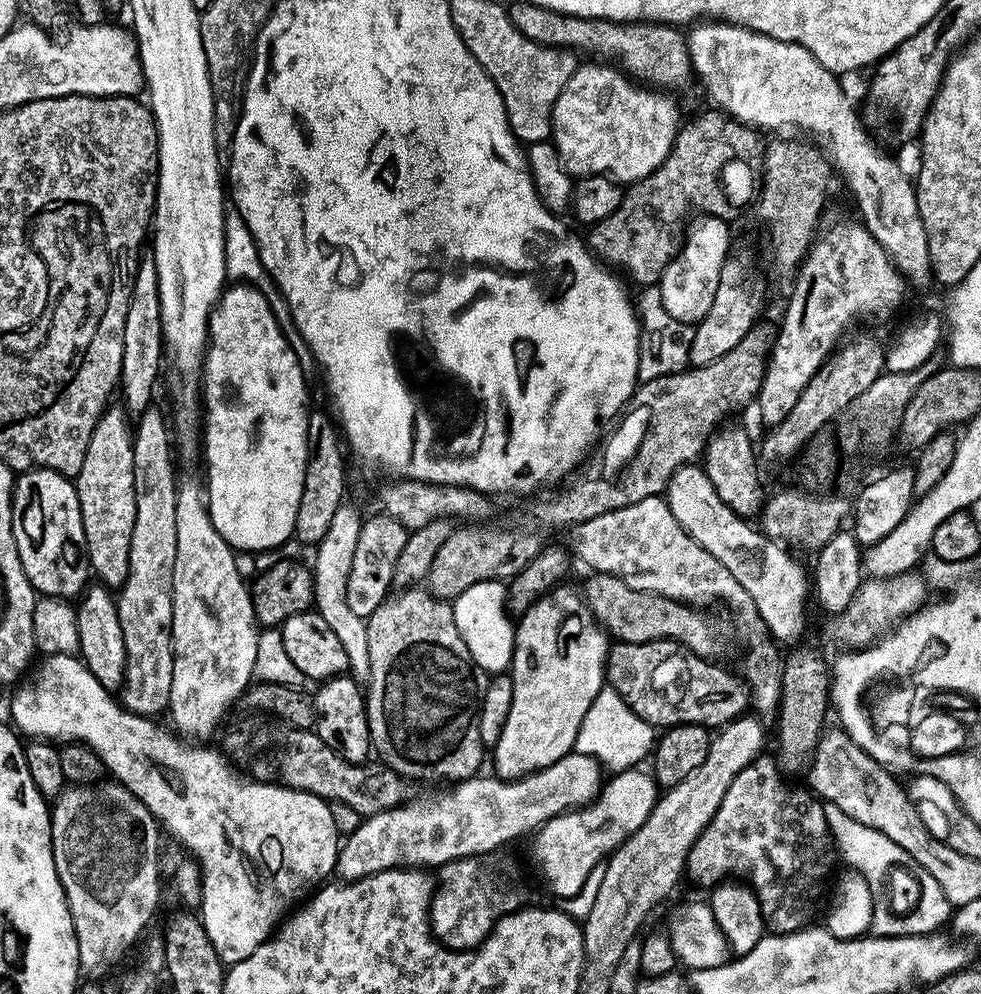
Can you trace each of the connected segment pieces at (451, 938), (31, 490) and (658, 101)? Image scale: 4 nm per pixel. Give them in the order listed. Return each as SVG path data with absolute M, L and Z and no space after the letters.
M483 852L482 855L451 860L439 867L429 908L429 924L432 935L445 948L473 950L487 938L501 917L525 907L526 882L517 860L507 852Z
M49 468L19 473L12 485L12 525L22 570L36 593L41 597L79 597L89 583L90 569L82 551L84 531L75 483Z
M604 62L581 63L576 72L566 82L558 102L552 111L552 143L569 175L582 176L606 175L621 184L633 184L664 164L673 148L674 138L682 126L680 108L671 95L648 86L641 86L629 78L619 67Z

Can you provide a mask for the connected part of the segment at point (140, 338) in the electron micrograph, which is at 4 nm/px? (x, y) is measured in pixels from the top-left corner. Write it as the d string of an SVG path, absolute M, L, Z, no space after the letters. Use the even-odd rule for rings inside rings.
M150 250L140 255L136 267L131 297L125 307L126 322L123 324L122 370L120 371L120 394L123 394L125 409L139 416L151 407L151 398L158 380L160 366L164 363L163 336L161 334L161 304L158 294L157 262Z

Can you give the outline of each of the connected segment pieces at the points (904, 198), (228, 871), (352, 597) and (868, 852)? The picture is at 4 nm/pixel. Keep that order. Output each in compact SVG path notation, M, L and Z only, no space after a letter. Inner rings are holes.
M700 22L686 39L692 71L698 80L700 76L709 98L716 103L713 105L749 128L769 128L776 132L772 134L783 133L783 128L805 128L826 153L833 169L844 175L856 199L859 219L874 234L878 246L886 250L905 281L911 287L933 287L930 246L926 246L926 226L922 226L918 210L916 185L900 169L899 162L891 160L868 137L833 72L822 67L802 46L778 42L740 24Z
M45 655L41 660L42 662L40 665L37 663L35 667L23 677L22 682L17 683L15 687L11 689L11 692L13 691L12 701L8 704L9 710L12 711L13 721L11 720L11 723L13 725L16 723L17 726L15 725L15 727L19 729L25 737L31 738L33 741L83 742L87 744L92 752L97 755L97 758L101 760L105 769L110 773L111 779L115 780L117 784L124 784L127 786L127 788L129 788L129 790L147 806L150 810L150 814L159 823L161 829L163 829L167 835L169 832L178 843L185 844L185 846L193 852L189 853L198 861L200 872L203 876L198 917L201 923L204 924L206 934L209 935L214 950L216 950L217 954L220 956L221 963L224 966L231 966L238 962L242 962L242 958L250 958L250 954L254 954L254 950L258 950L258 946L262 946L262 942L267 940L268 937L272 935L277 925L285 919L289 909L297 902L303 901L317 886L323 885L325 881L329 879L329 877L327 878L328 875L330 877L333 875L336 866L336 856L340 853L342 836L339 836L339 834L336 833L336 820L332 817L331 810L328 809L331 808L329 801L324 800L321 796L310 794L309 792L299 792L293 788L283 788L280 784L262 784L258 780L253 780L245 775L241 769L237 768L236 765L224 755L223 751L216 749L215 752L212 748L204 748L208 746L189 746L179 735L173 734L167 727L165 727L166 729L159 728L159 726L156 725L157 721L155 719L140 716L136 712L129 712L117 697L116 700L112 697L115 695L113 695L109 689L102 686L102 682L98 682L98 678L94 678L94 674L90 674L90 670L86 667L84 661L77 658L75 655Z
M379 514L363 521L358 534L358 550L354 550L354 566L350 566L350 578L346 598L350 602L350 610L362 617L369 617L388 599L393 587L394 566L398 562L398 554L402 554L402 546L406 546L409 529L402 526L393 516Z
M837 827L834 836L839 847L843 851L845 848L849 852L847 867L851 871L860 872L868 879L872 899L871 935L926 936L930 932L943 929L950 920L950 905L946 894L942 894L942 886L938 886L938 882L934 882L934 874L926 874L926 870L922 870L922 866L918 866L918 862L914 862L914 858L910 858L910 854L906 854L902 850L902 846L890 842L890 838L886 838L886 834L873 828L866 828L863 831L848 828Z

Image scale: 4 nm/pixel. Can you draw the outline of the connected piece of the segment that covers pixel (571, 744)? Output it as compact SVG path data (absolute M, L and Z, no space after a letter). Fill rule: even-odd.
M557 586L538 598L530 610L515 621L516 645L512 647L510 675L514 686L514 702L510 706L510 718L502 730L502 738L494 746L490 760L496 763L495 775L502 780L520 780L531 772L542 770L558 758L568 755L576 747L578 730L590 702L606 684L606 665L610 637L592 616L579 591L568 586Z

